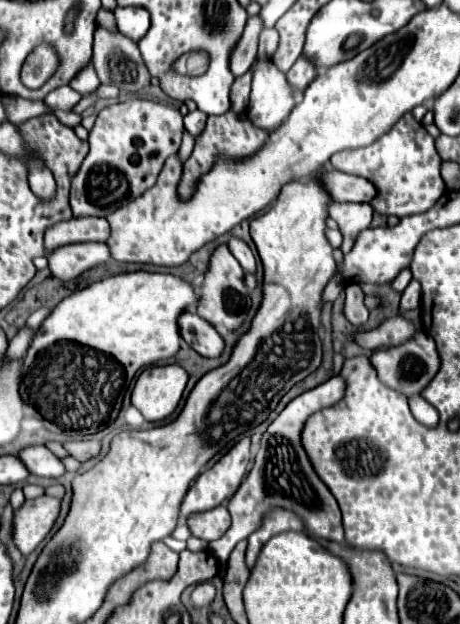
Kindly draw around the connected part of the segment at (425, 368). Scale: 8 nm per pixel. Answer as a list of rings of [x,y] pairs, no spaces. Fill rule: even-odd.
[[[425,331],[415,333],[409,341],[397,345],[397,347],[385,347],[379,349],[371,355],[371,363],[377,369],[379,379],[391,387],[391,389],[399,389],[401,393],[405,393],[409,397],[409,405],[411,405],[411,413],[423,423],[427,425],[427,401],[421,399],[421,389],[429,383],[429,375],[433,375],[433,371],[439,369],[439,355],[435,349],[435,341],[433,337],[429,337]]]

